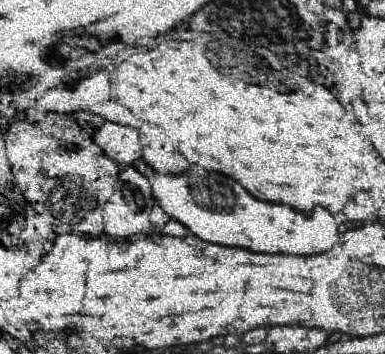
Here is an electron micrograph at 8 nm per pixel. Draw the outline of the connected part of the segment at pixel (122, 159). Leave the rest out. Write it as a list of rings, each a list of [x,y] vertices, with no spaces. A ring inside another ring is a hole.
[[[104,123],[96,143],[118,165],[130,167],[142,159],[140,135],[134,129],[120,127],[116,123]]]

